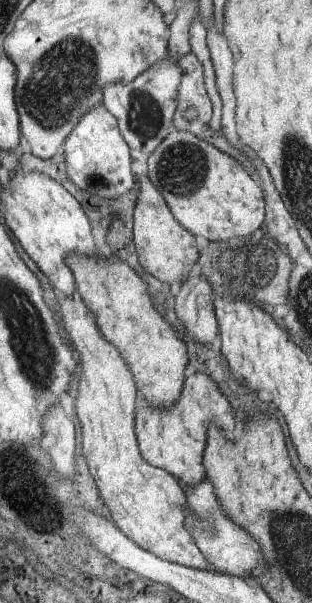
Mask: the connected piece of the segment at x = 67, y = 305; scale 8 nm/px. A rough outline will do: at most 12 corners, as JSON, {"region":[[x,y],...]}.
{"region":[[58,298],[82,356],[78,418],[112,520],[144,550],[214,571],[187,494],[150,464],[139,390],[80,298]]}

